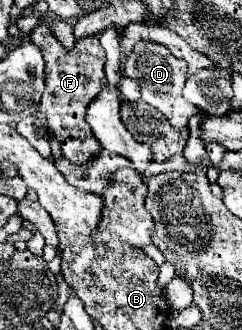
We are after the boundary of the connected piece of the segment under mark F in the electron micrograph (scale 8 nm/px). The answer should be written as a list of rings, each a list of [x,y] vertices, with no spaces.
[[[41,19],[31,29],[31,41],[41,47],[45,57],[45,91],[39,103],[39,119],[37,125],[47,125],[57,141],[61,143],[63,157],[71,163],[89,163],[95,159],[95,153],[101,151],[99,141],[93,137],[87,121],[85,121],[85,105],[101,91],[101,81],[105,81],[105,51],[95,35],[81,37],[73,47],[73,53],[65,53],[61,43],[53,37],[53,31],[47,27],[47,21]]]

